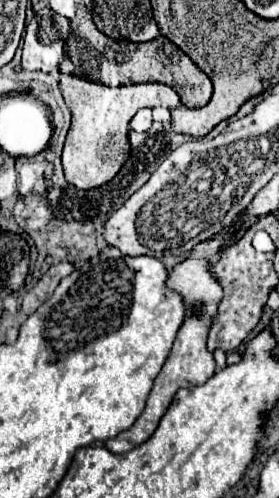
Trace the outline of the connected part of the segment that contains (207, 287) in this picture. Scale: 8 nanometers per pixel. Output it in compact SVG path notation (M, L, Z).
M233 225L229 233L215 235L209 241L201 241L201 245L195 245L187 253L187 257L183 261L179 261L177 265L173 265L173 269L169 271L167 285L169 285L169 289L173 289L175 293L179 293L183 297L185 307L187 307L187 317L185 317L185 321L183 321L183 325L181 325L181 329L177 333L177 339L175 339L173 349L169 353L169 361L165 361L163 371L155 379L155 385L153 385L151 395L147 399L145 411L137 417L137 421L127 431L121 431L117 437L105 441L105 447L109 451L113 451L113 453L127 453L127 451L135 449L137 445L145 443L153 435L153 431L157 429L157 425L159 425L161 417L165 415L167 407L171 405L177 389L191 387L191 385L201 385L201 383L205 383L215 373L215 359L213 359L211 351L207 349L205 341L207 341L207 333L211 329L213 317L217 315L217 305L221 303L223 289L221 289L219 281L213 277L211 267L213 267L213 263L217 263L217 257L221 255L221 249L225 247L225 243L239 229L241 229L241 225Z

